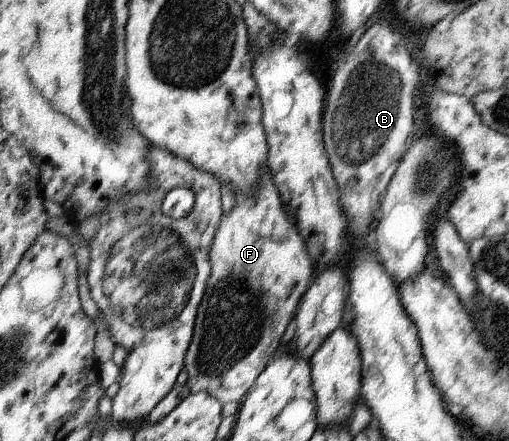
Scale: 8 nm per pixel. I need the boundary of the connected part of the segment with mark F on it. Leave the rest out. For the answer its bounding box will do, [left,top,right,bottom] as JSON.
[186,174,313,404]

